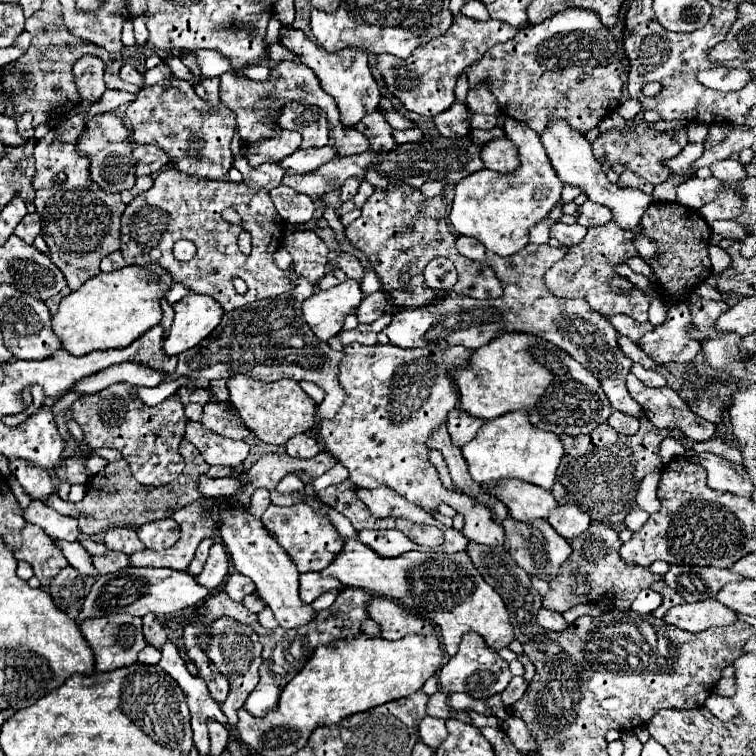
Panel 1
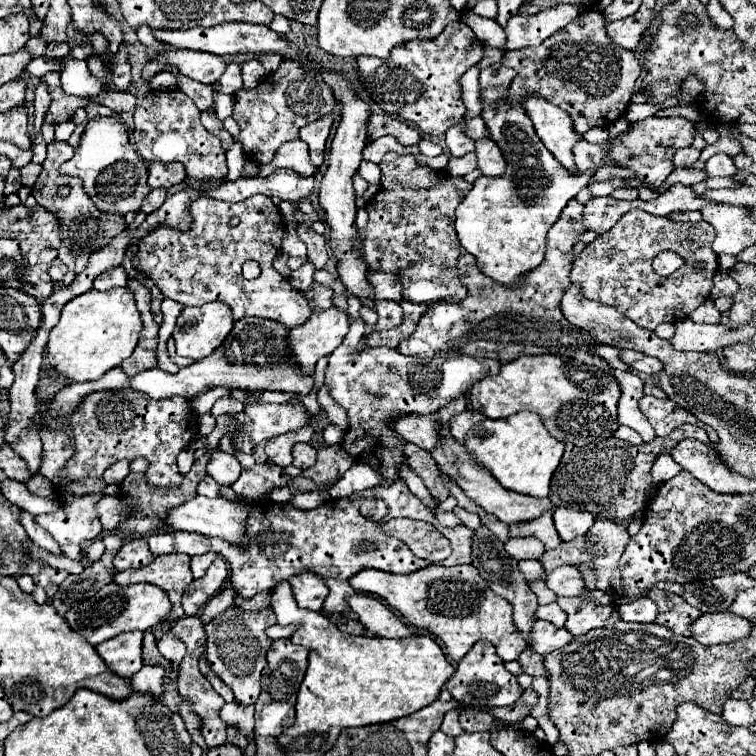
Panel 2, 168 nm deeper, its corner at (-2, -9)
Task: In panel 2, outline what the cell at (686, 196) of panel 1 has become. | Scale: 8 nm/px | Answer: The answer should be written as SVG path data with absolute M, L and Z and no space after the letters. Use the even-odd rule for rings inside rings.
M712 203L702 209L704 221L716 229L712 249L720 253L738 255L742 249L754 243L754 209Z

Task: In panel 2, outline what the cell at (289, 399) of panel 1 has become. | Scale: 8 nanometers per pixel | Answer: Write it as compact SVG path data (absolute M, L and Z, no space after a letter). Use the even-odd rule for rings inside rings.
M306 425L302 427L300 431L292 431L292 433L286 433L286 435L278 435L278 437L272 437L268 443L266 443L266 455L268 459L274 463L274 465L280 465L280 467L288 467L292 463L292 445L296 445L298 441L306 441L306 439L312 439L312 425Z

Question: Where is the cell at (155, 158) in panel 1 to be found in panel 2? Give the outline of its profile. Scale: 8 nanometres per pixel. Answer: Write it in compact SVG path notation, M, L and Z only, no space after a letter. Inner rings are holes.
M150 163L148 185L154 187L172 187L186 179L186 171L182 163Z

